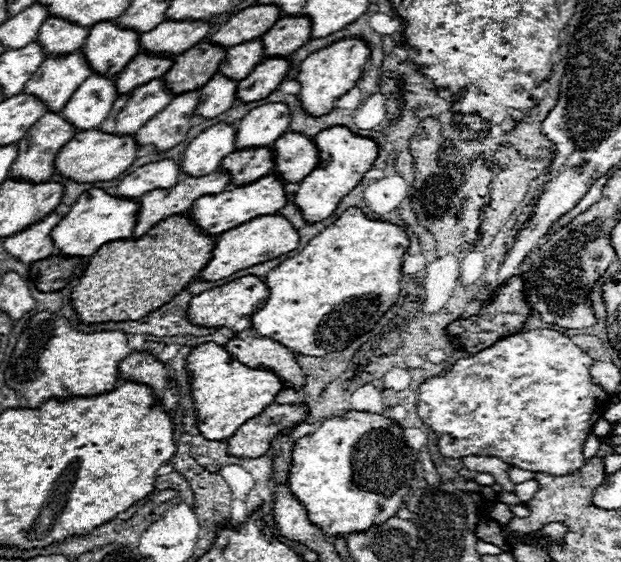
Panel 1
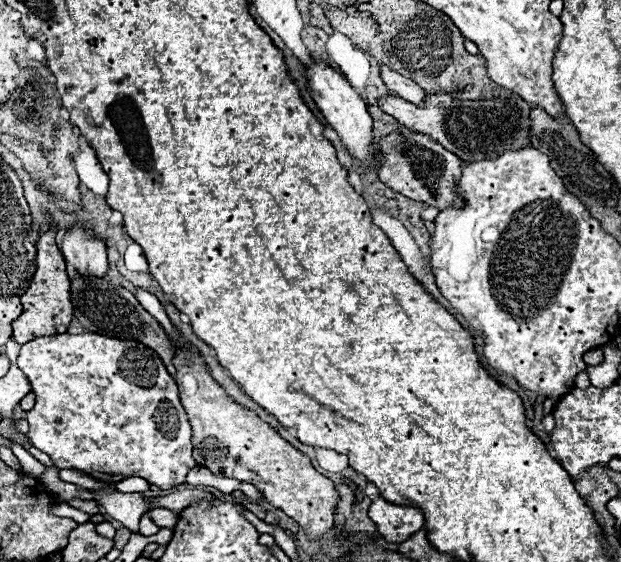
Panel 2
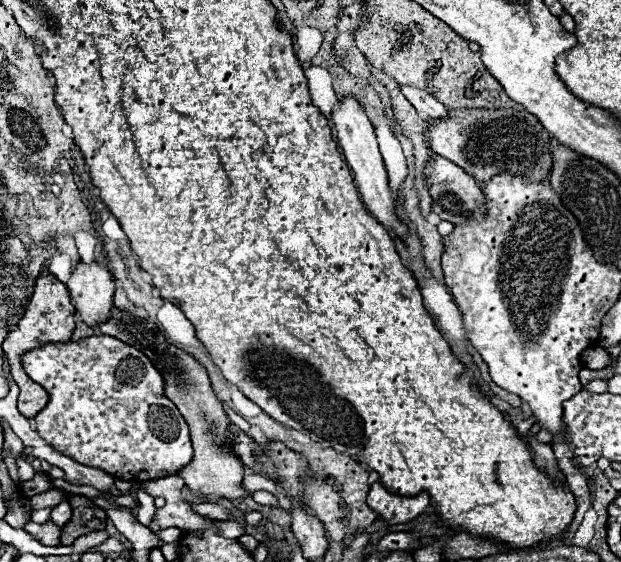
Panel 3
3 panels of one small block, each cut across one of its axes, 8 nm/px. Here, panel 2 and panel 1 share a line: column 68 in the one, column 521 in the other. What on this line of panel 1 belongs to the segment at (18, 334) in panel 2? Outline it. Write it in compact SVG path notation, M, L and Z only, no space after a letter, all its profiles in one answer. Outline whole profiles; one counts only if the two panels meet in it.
M510 278L510 282L498 290L498 296L494 298L494 302L490 304L484 304L480 314L478 316L472 316L468 320L458 320L454 324L448 326L450 334L466 346L466 352L468 354L474 354L474 352L480 352L482 348L488 348L492 342L496 342L498 338L502 336L508 336L508 334L516 334L520 330L520 326L526 322L526 318L530 316L530 306L524 302L524 296L522 296L522 278Z

